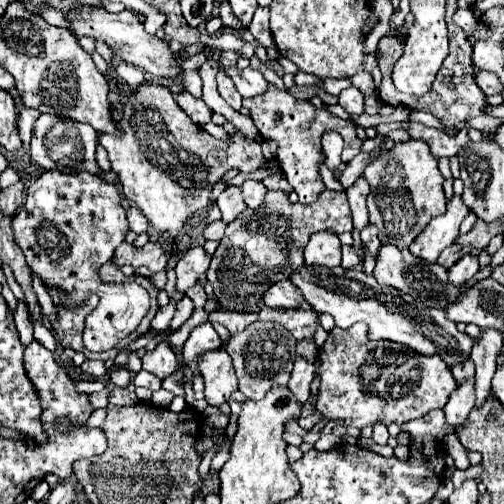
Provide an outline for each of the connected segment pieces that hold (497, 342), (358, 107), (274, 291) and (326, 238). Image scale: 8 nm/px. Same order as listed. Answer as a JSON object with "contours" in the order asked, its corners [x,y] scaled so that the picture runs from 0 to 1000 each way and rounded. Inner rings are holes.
{"contours":[[[[962,655],[935,698],[938,718],[942,718],[942,778],[946,778],[942,806],[950,806],[950,810],[954,810],[954,802],[962,802],[962,794],[974,782],[974,754],[986,734],[982,714],[994,694],[994,675],[998,675],[998,667],[990,659]]],[[[692,171],[673,187],[673,206],[704,230],[716,230],[724,222],[724,190],[704,171]]],[[[562,556],[542,563],[526,583],[522,583],[526,603],[534,607],[565,607],[565,611],[589,611],[601,599],[597,579],[589,579],[589,571],[581,571],[577,556]]],[[[625,460],[605,488],[605,524],[673,528],[677,524],[677,480],[661,460]]]]}

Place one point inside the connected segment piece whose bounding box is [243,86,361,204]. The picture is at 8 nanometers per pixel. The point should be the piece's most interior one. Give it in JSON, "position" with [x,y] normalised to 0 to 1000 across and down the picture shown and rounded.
{"position":[587,250]}

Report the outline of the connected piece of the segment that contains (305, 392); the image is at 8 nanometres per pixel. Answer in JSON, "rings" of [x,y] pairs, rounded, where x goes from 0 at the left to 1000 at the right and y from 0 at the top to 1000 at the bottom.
{"rings":[[[589,710],[581,738],[577,738],[577,754],[573,754],[573,774],[585,782],[597,810],[605,806],[605,798],[617,786],[621,750],[625,750],[625,726],[601,710]]]}

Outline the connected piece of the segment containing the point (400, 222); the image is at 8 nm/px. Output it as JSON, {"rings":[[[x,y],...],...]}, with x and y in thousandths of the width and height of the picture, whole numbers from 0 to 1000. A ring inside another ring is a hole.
{"rings":[[[815,278],[808,286],[788,286],[764,310],[740,317],[724,333],[724,357],[736,369],[728,389],[732,440],[752,456],[748,472],[756,484],[788,484],[788,492],[808,492],[839,456],[859,429],[883,425],[883,385],[879,349],[867,333],[867,317],[855,310],[851,290],[839,278]]]}

